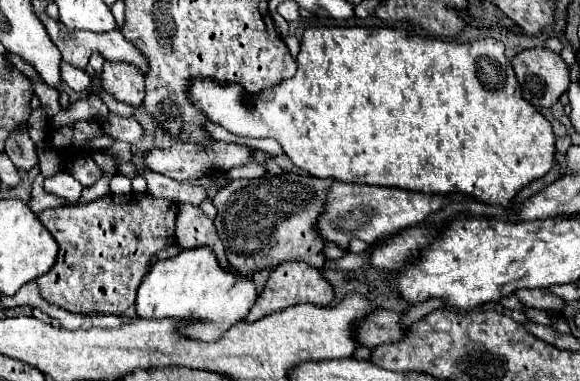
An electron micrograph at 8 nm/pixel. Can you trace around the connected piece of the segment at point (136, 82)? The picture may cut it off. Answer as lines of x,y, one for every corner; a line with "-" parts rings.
106,62
100,74
102,88
112,94
118,102
140,106
144,100
144,76
134,64

